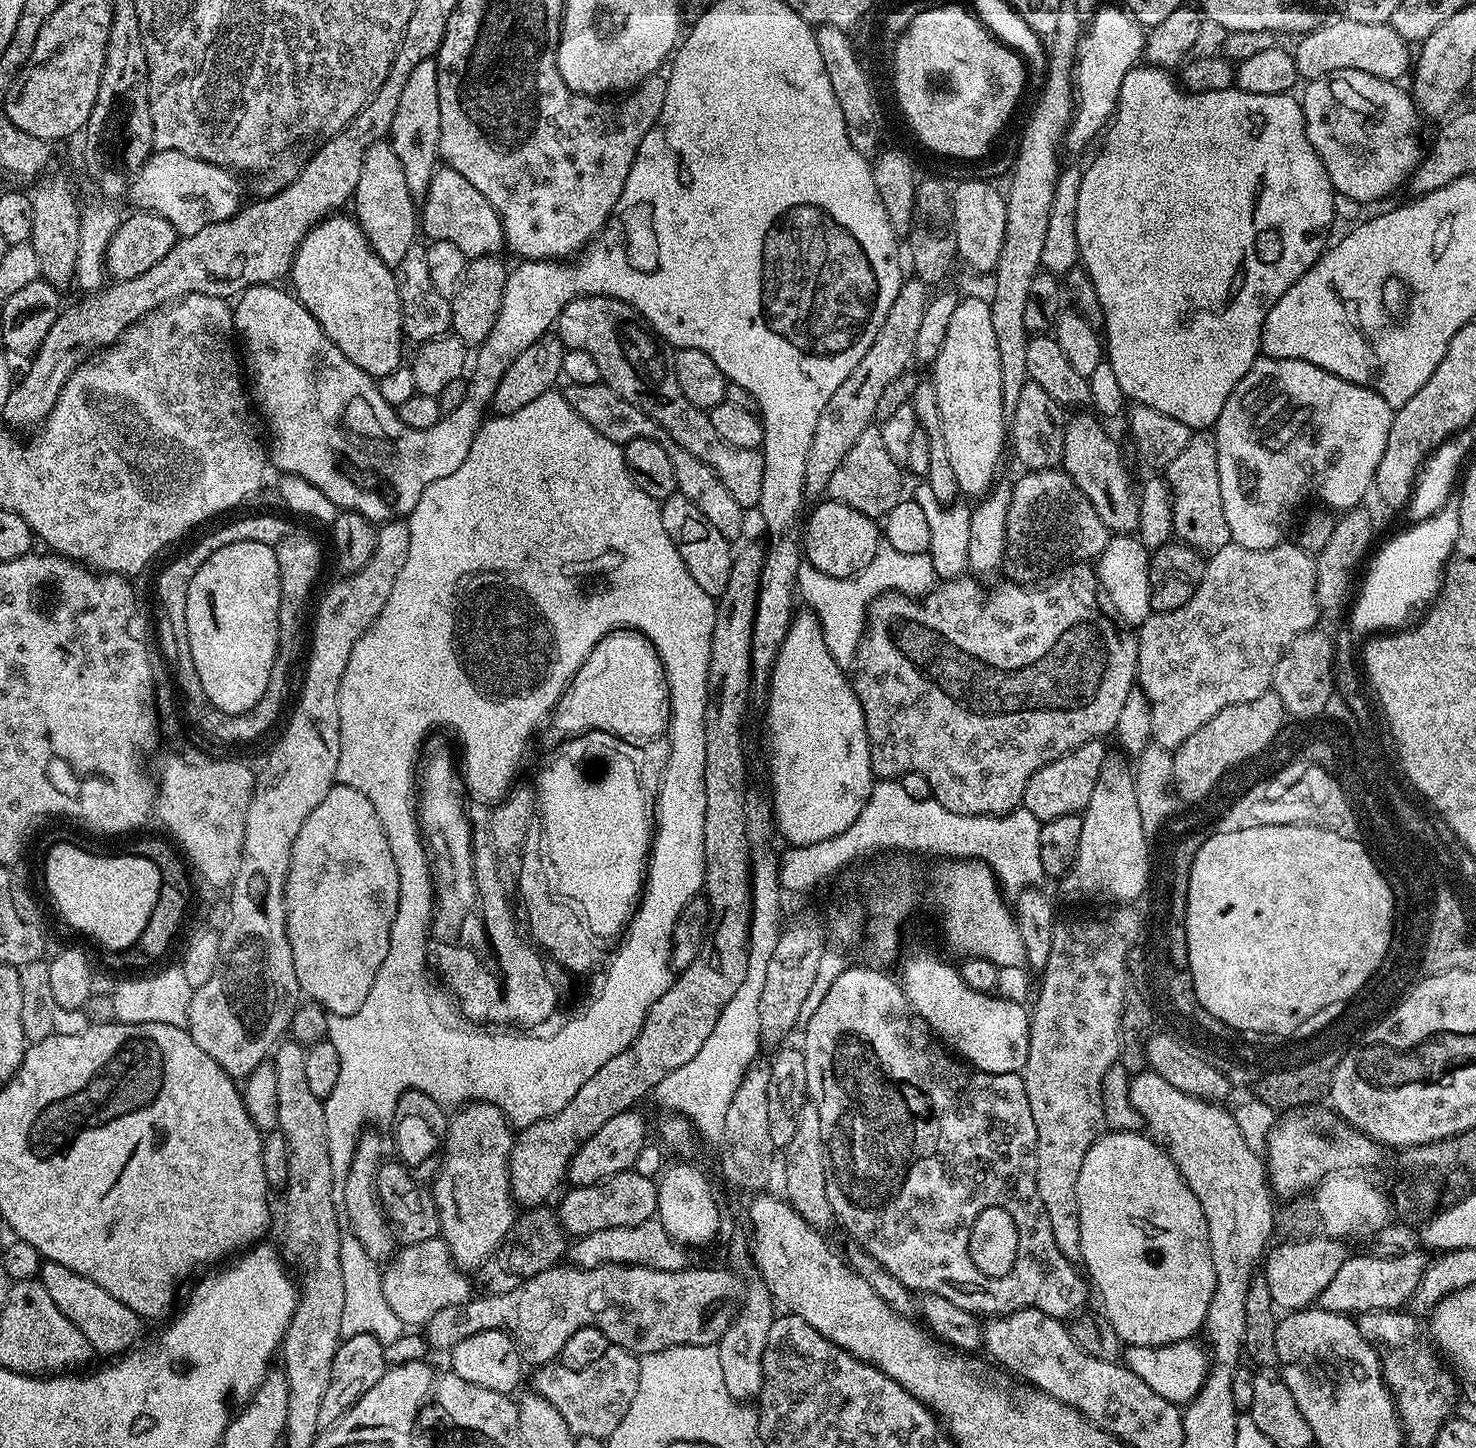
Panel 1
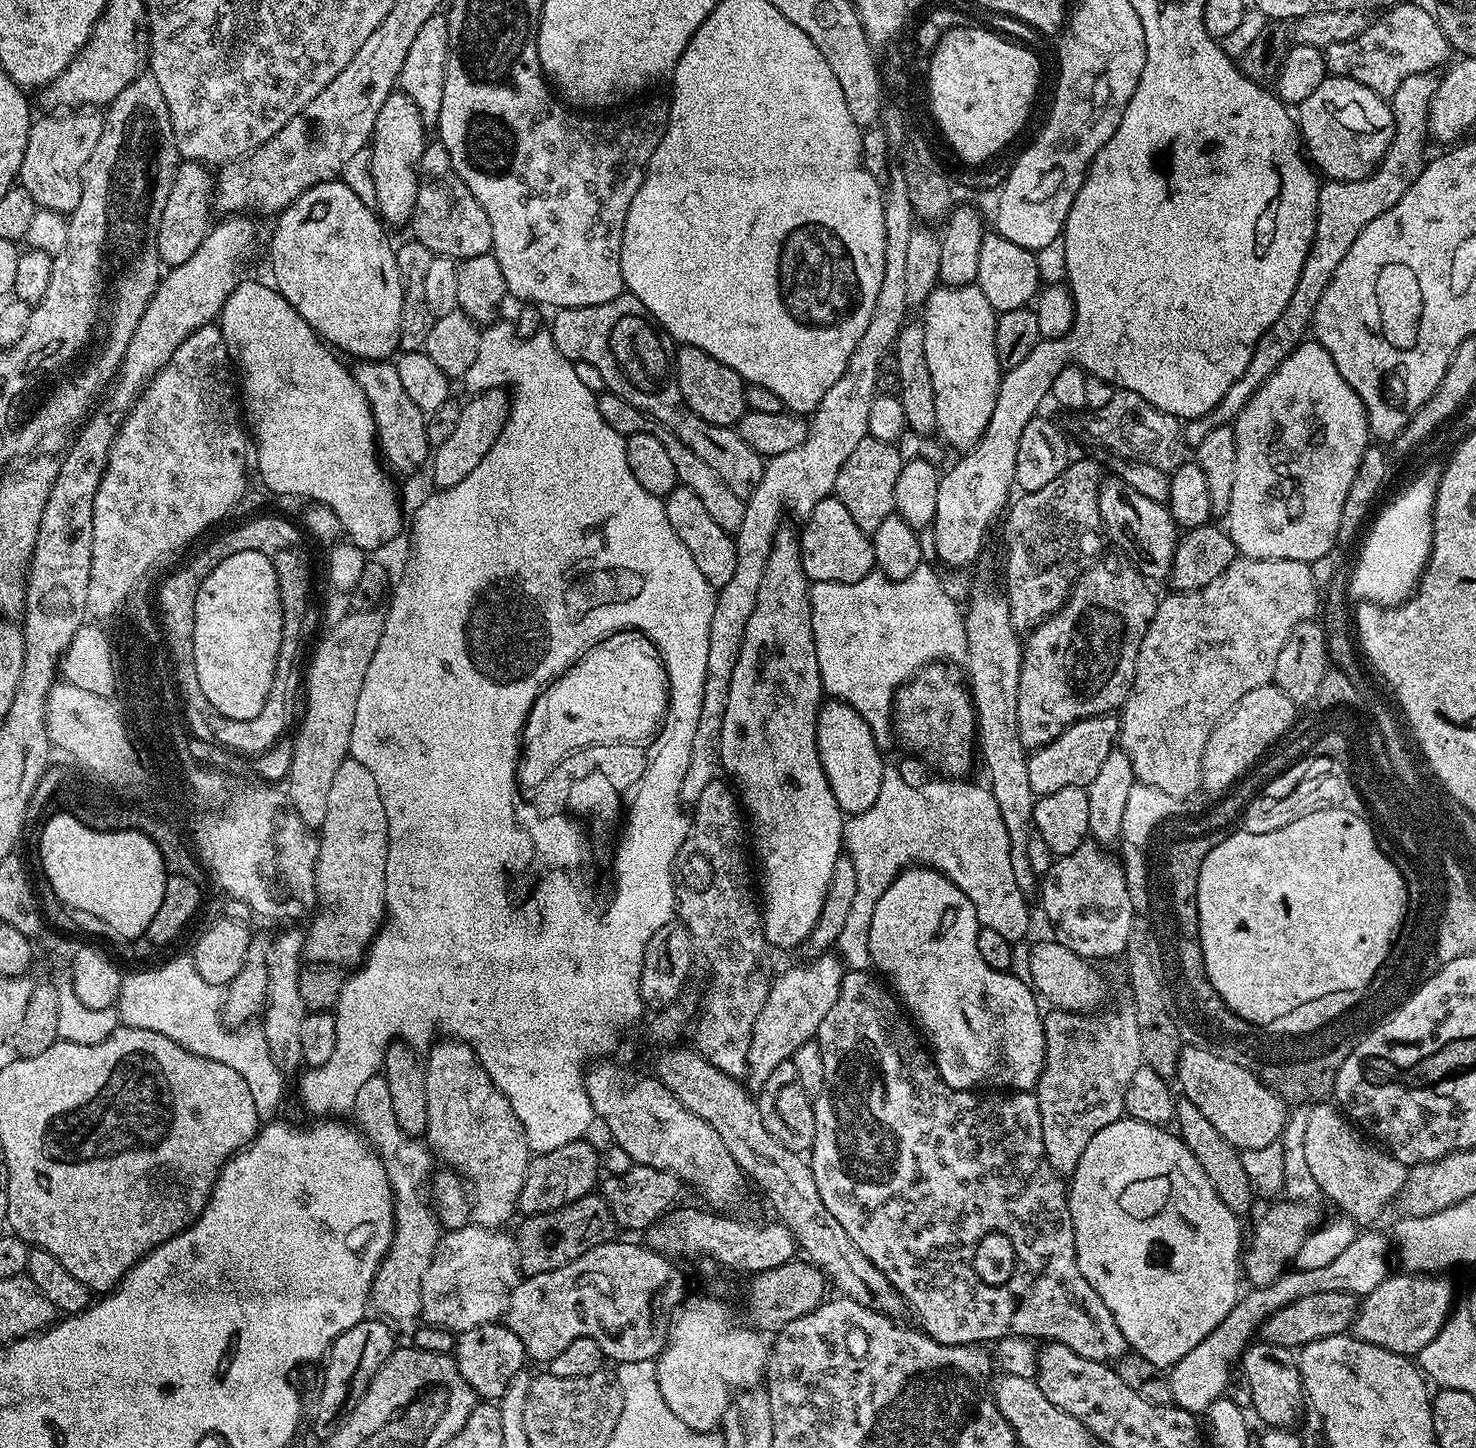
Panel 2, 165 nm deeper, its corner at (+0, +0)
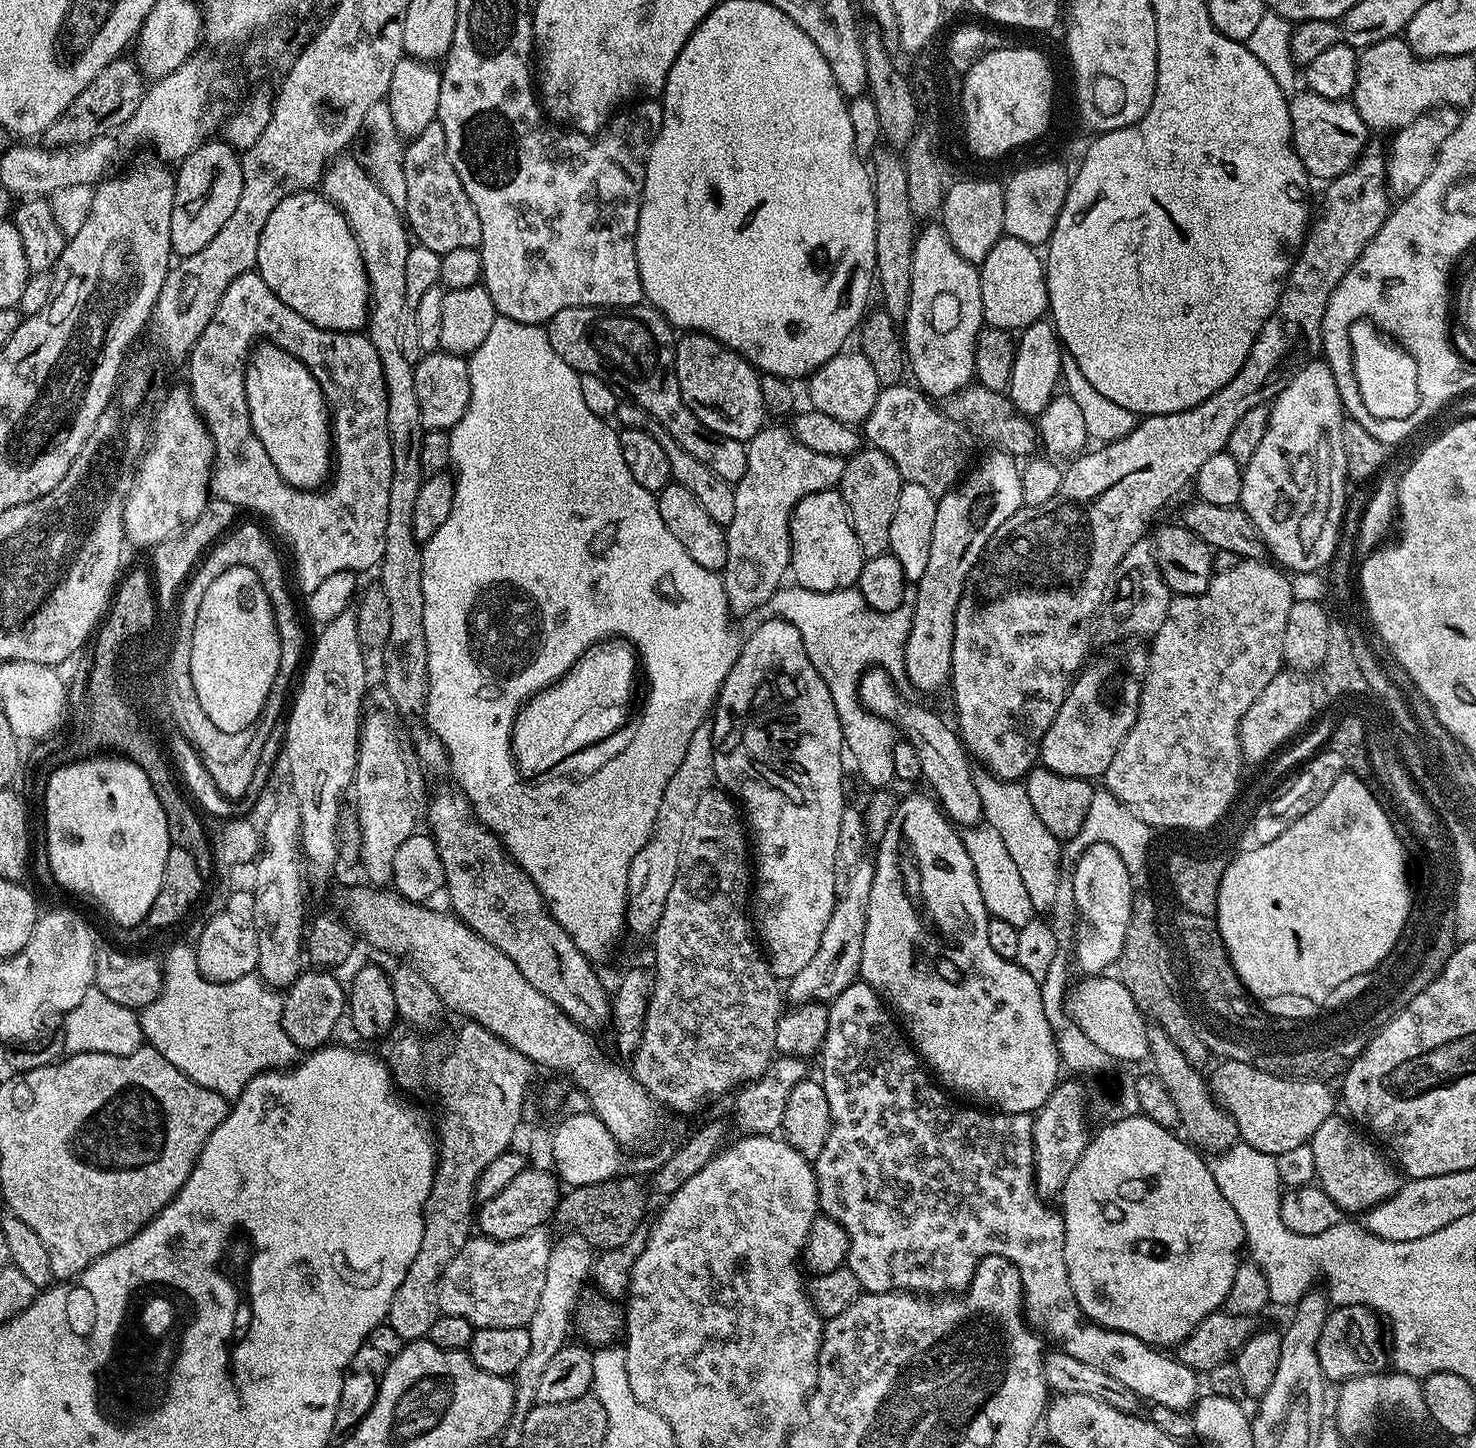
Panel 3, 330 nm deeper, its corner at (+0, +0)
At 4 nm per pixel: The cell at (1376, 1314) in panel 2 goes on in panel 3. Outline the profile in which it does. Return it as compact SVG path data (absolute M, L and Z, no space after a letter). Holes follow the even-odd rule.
M1341 1304L1333 1307L1325 1320L1317 1344L1318 1362L1325 1381L1343 1382L1351 1376L1368 1376L1377 1371L1376 1363L1386 1356L1385 1341L1384 1344L1380 1341L1380 1328L1382 1332L1377 1313L1365 1304Z

